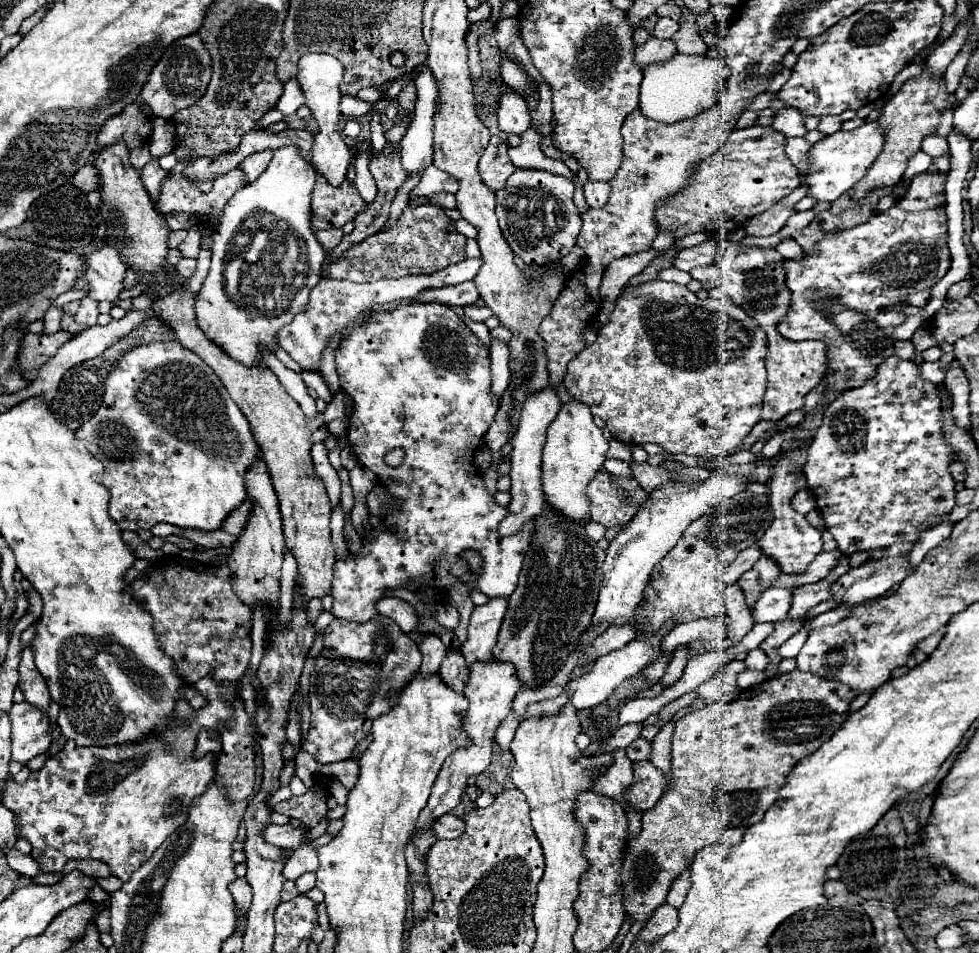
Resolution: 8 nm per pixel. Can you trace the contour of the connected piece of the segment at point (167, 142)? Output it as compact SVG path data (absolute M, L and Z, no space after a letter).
M157 117L151 119L151 125L153 125L153 133L149 139L149 150L153 157L161 157L161 155L169 153L173 149L173 145L177 143L175 131L173 131L171 121L161 121Z

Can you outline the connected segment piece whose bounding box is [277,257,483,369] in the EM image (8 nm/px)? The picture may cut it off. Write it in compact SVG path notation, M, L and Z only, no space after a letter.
M467 257L465 261L459 261L457 265L449 265L443 271L437 271L433 275L409 275L403 279L381 279L381 281L369 281L369 283L353 283L353 281L337 281L337 279L321 279L309 293L309 303L305 311L297 313L289 325L277 331L277 341L279 345L291 355L295 363L301 367L321 367L321 357L323 351L327 349L329 341L335 335L345 335L349 333L355 325L363 321L365 315L373 311L377 305L385 305L391 301L401 301L401 299L411 299L423 289L431 287L443 287L443 285L457 285L463 281L471 281L479 267L481 267L483 257Z

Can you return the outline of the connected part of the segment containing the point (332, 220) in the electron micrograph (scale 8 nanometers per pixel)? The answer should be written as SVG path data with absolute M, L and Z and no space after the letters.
M317 173L317 183L311 193L313 229L343 227L353 221L357 213L365 211L365 199L357 193L357 187L345 179L339 187L329 187L329 181Z

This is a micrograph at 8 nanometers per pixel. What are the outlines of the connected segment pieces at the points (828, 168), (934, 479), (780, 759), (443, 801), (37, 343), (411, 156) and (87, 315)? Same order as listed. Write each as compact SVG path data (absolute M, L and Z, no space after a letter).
M863 123L853 131L837 131L813 143L813 147L807 153L809 169L805 171L805 175L799 171L801 183L807 185L807 197L813 197L817 201L827 201L827 203L839 199L865 175L867 167L879 155L881 145L883 145L883 131L877 123Z
M889 357L887 361L883 361L877 367L877 371L871 379L865 379L857 389L847 389L845 393L841 393L841 397L837 397L837 401L833 401L833 405L829 405L829 409L825 409L819 433L815 433L815 439L813 439L811 447L807 449L807 463L805 463L803 471L805 471L807 489L813 493L815 503L817 503L817 511L821 513L829 533L837 541L837 547L849 557L855 555L855 553L867 553L865 563L875 563L875 561L893 559L893 557L899 557L899 555L911 551L913 545L919 541L923 531L935 527L937 523L941 523L943 517L949 515L949 511L955 505L955 481L953 481L951 473L947 471L947 465L951 461L953 461L953 457L951 457L949 445L945 445L943 435L941 435L937 385L923 381L919 377L919 367L915 363L899 359L899 357Z
M793 669L791 673L779 673L777 677L741 691L731 703L709 703L679 719L673 733L669 787L653 809L641 813L641 831L637 837L627 841L621 867L625 917L633 923L645 923L653 911L665 903L671 883L685 867L689 869L697 851L707 845L721 843L725 831L731 829L731 845L737 845L743 833L761 821L765 811L773 805L777 789L783 785L791 767L799 759L817 751L821 743L825 743L847 719L845 713L853 697L855 693L837 681Z
M489 659L489 661L477 661L477 663L471 665L469 683L467 683L465 691L463 691L465 697L469 699L469 709L465 711L463 721L461 721L461 727L465 725L463 731L471 737L471 745L453 751L449 755L449 759L445 761L445 765L441 767L441 773L439 773L435 785L433 785L433 791L431 791L431 797L429 797L431 807L425 807L421 811L417 827L415 827L413 835L411 835L411 841L405 845L405 859L407 859L407 865L409 865L409 873L413 875L411 877L411 885L413 885L413 911L415 911L415 917L425 917L425 913L429 911L429 905L433 901L433 895L429 893L429 889L425 885L423 887L419 885L423 881L421 873L425 873L423 857L429 851L429 847L435 843L435 837L429 831L429 825L437 817L441 817L441 815L445 815L445 813L449 813L451 809L457 807L457 803L459 803L459 799L461 799L461 795L465 791L469 775L479 775L479 773L483 773L487 769L487 765L491 763L491 747L493 747L495 729L509 715L513 697L521 689L523 689L523 685L521 685L521 679L517 677L517 669L515 669L513 663Z
M59 331L55 335L25 333L21 337L21 349L19 349L19 355L17 355L17 369L19 371L39 369L71 337L73 337L73 333L69 333L69 331Z
M427 63L417 65L413 83L417 87L415 119L401 139L401 163L409 175L425 169L433 161L433 113L437 99L437 81Z
M85 297L85 299L81 299L81 307L79 307L77 315L75 315L75 323L91 327L91 325L97 323L97 315L99 315L99 311L97 311L97 301Z

